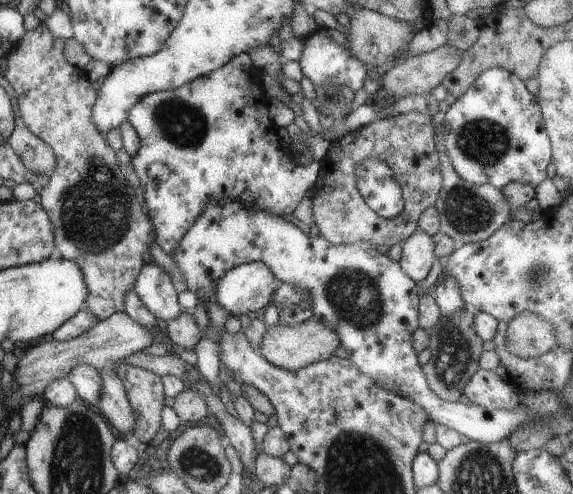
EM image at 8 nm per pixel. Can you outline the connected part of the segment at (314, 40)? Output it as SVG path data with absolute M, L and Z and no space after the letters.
M317 28L303 41L303 52L298 60L302 76L307 76L314 86L347 86L353 92L357 92L363 86L365 72L368 71L367 65L357 58L353 58L343 45L333 42L327 36L326 28Z

